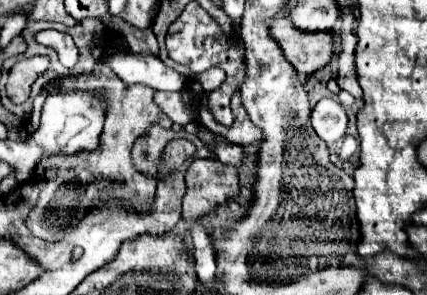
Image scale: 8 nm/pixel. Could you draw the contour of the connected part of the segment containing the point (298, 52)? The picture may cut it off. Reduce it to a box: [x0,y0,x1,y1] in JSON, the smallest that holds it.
[269,17,333,75]

